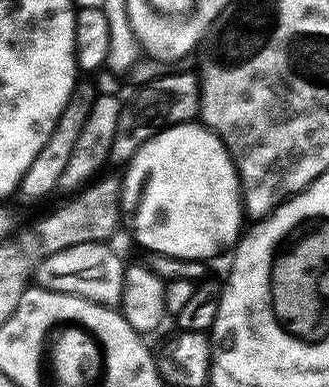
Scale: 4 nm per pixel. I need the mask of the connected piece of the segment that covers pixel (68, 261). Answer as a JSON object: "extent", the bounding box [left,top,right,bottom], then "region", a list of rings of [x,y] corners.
{"extent":[36,242,127,308],"region":[[[109,242],[72,245],[53,254],[41,264],[36,273],[36,283],[47,291],[79,295],[98,303],[101,307],[117,308],[122,302],[124,273],[127,264],[110,248]]]}

